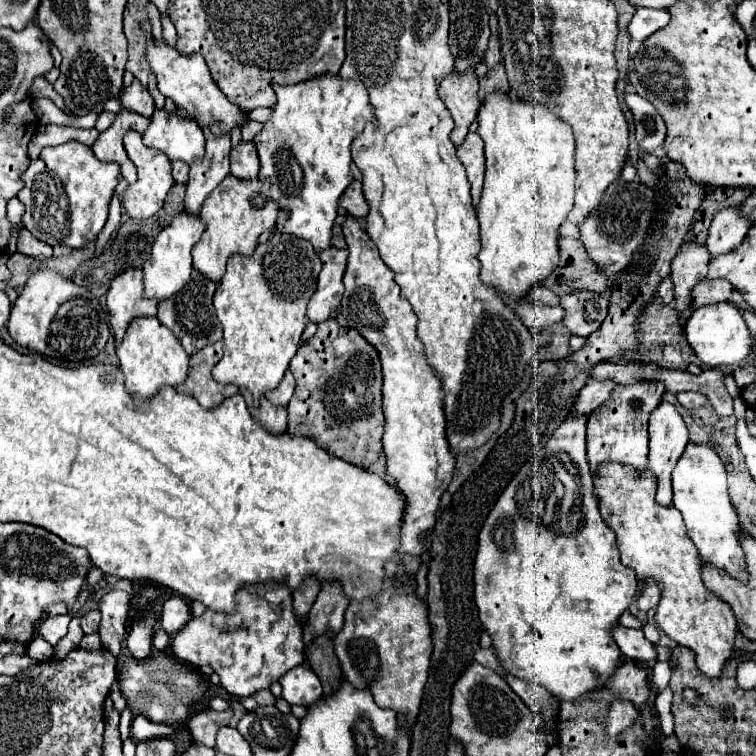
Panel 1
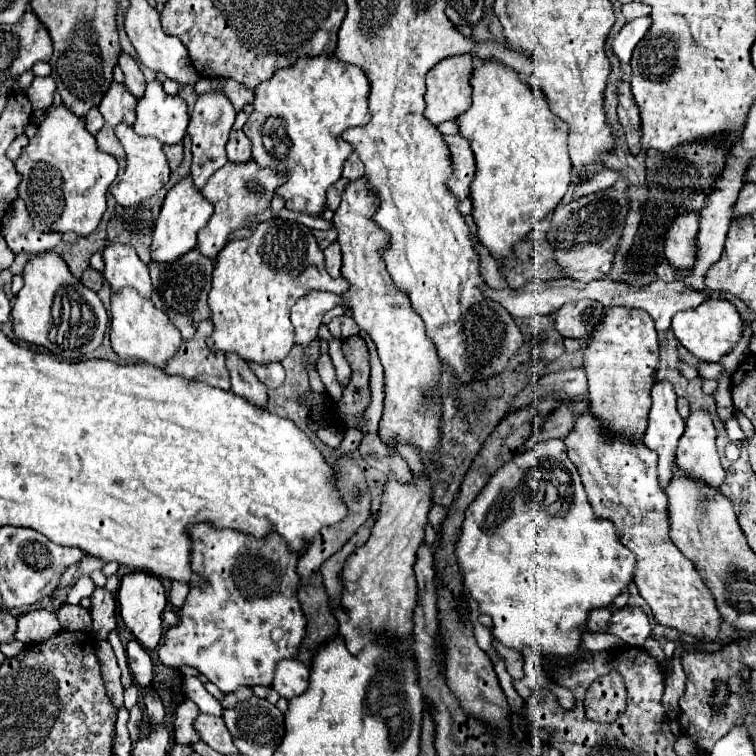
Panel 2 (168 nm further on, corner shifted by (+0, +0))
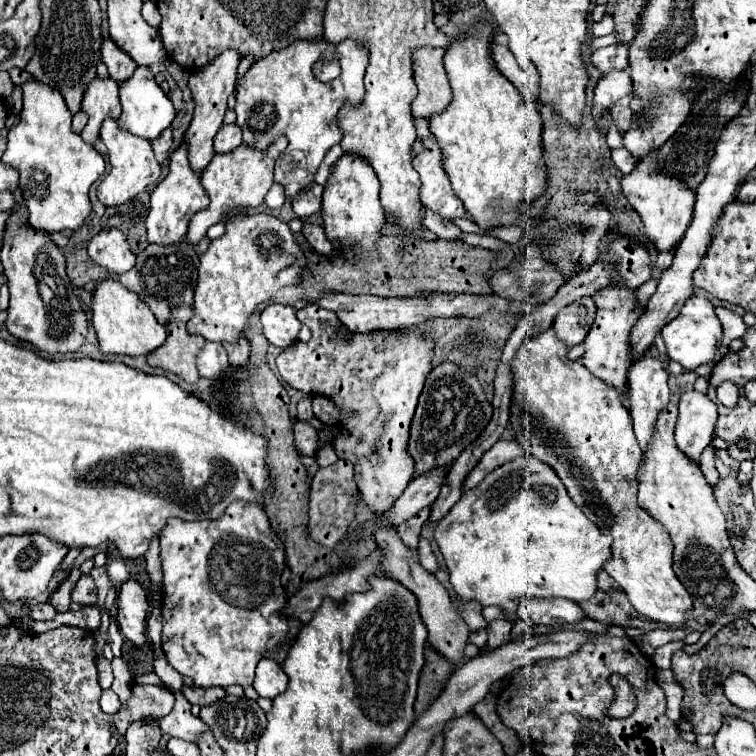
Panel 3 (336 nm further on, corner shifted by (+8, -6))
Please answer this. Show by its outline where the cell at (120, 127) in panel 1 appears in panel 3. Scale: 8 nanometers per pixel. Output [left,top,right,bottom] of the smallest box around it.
[80,78,122,146]

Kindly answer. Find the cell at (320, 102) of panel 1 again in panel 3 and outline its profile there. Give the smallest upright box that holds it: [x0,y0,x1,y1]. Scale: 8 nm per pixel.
[236,40,368,200]

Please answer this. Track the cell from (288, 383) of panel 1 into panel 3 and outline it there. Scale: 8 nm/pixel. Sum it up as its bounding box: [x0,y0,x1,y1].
[224,340,250,368]

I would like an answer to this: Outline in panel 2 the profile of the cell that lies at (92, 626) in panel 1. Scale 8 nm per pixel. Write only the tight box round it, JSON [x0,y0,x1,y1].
[58,604,92,630]

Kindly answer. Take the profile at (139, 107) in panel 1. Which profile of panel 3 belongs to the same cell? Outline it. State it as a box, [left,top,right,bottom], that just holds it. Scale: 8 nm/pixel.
[100,38,136,84]

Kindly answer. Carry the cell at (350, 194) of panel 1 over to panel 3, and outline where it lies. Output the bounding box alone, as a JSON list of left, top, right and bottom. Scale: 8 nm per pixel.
[292,184,324,218]

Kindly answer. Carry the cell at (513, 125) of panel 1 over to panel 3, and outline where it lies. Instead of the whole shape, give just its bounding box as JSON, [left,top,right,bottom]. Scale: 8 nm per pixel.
[430,24,548,232]

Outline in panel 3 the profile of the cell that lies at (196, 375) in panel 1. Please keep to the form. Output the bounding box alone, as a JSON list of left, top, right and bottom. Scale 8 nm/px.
[148,308,204,384]

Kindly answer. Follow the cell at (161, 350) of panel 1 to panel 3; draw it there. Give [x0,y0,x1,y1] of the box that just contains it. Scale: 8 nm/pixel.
[92,278,166,356]

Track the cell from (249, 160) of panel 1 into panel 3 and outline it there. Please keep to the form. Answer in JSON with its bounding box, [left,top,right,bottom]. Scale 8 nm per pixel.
[214,124,242,152]

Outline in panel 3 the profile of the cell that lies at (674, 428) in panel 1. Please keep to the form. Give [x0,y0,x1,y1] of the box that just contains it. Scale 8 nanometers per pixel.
[626,356,670,452]

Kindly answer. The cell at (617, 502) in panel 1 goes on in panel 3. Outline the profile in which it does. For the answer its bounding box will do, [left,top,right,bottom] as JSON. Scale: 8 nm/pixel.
[510,328,692,628]

